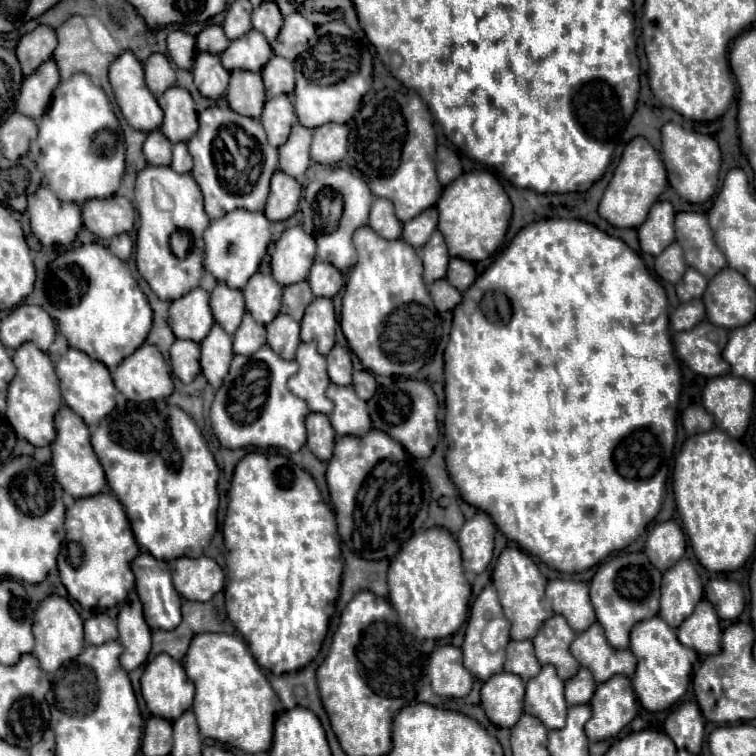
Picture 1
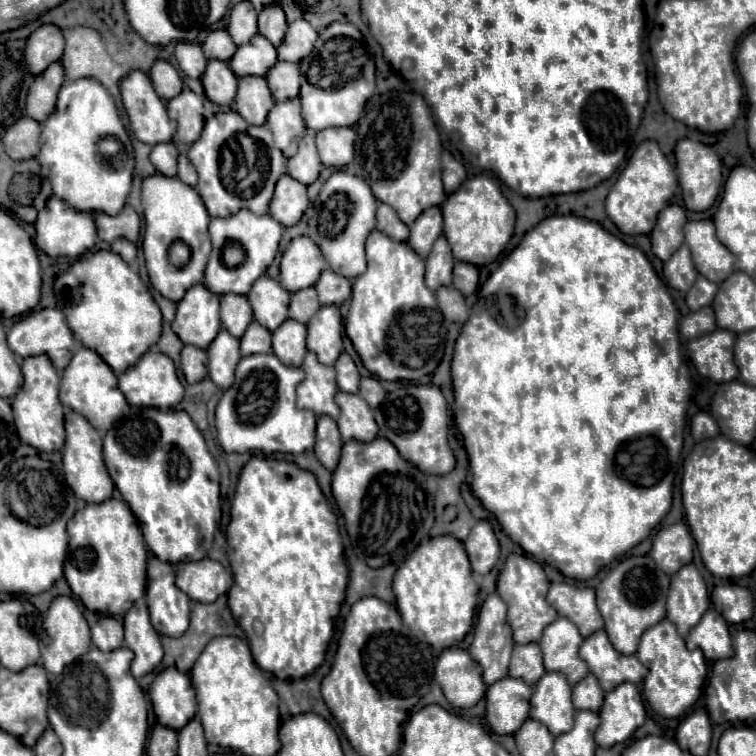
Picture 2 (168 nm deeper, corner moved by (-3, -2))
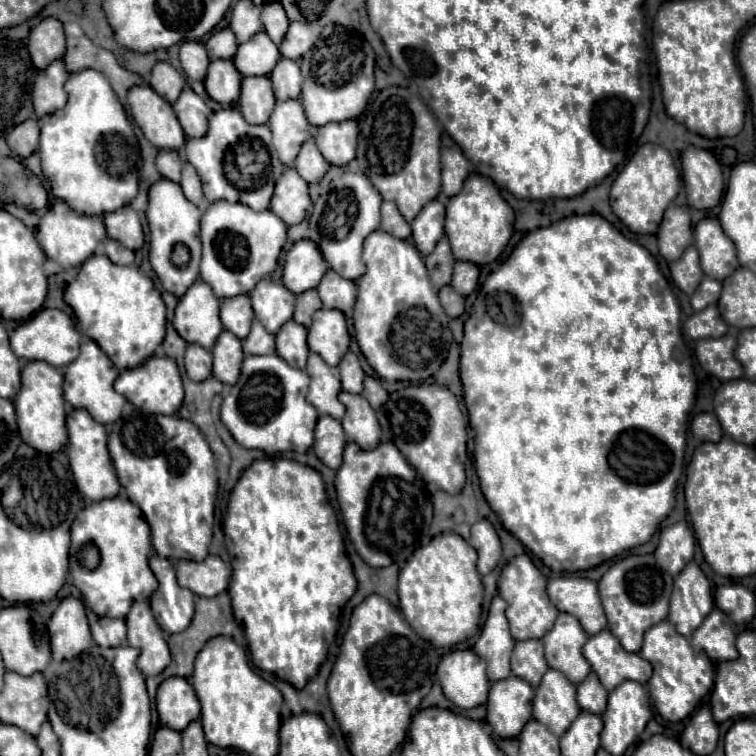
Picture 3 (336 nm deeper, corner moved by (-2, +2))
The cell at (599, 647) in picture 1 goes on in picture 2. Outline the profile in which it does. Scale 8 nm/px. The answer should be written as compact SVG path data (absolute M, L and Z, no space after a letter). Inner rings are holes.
M603 629L583 639L583 645L579 647L579 657L587 663L589 671L607 691L625 681L641 683L647 675L647 669L639 663L635 655L623 655L615 651Z

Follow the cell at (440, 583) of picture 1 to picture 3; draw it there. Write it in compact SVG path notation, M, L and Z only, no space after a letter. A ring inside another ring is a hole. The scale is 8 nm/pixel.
M448 533L436 535L428 545L416 549L412 559L402 566L398 579L400 611L410 627L434 647L452 647L478 633L484 587L476 571L476 561L474 547L460 535Z

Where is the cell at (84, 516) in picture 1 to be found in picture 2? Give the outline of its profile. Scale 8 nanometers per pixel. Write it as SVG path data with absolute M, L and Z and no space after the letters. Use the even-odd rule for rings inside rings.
M107 499L97 505L85 505L79 509L71 523L67 523L69 549L89 547L95 553L93 563L79 569L70 559L64 563L64 578L74 597L95 613L121 615L131 603L145 595L145 567L147 567L147 547L139 531L139 523L123 499Z

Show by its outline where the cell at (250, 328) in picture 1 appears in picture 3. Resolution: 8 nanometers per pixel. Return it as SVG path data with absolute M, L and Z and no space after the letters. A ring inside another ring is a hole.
M254 321L252 323L252 331L250 335L242 341L244 345L244 353L246 355L268 355L268 353L276 353L274 347L274 335L270 335L262 323Z

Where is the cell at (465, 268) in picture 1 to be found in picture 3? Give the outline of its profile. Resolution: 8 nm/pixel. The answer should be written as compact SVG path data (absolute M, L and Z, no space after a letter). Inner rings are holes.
M456 261L456 265L454 265L454 277L452 277L450 285L460 295L468 297L478 287L478 275L480 275L478 265L466 263L466 261Z

